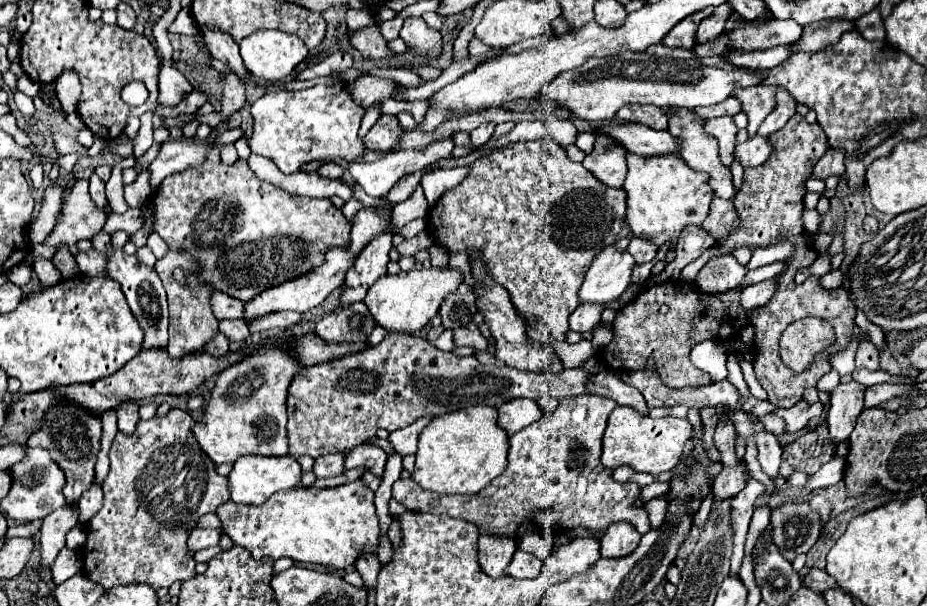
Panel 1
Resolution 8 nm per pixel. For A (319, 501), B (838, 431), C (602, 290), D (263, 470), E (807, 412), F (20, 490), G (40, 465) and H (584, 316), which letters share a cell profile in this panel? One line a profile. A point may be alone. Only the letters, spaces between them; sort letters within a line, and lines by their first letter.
A
B
C
D
E
F G
H

